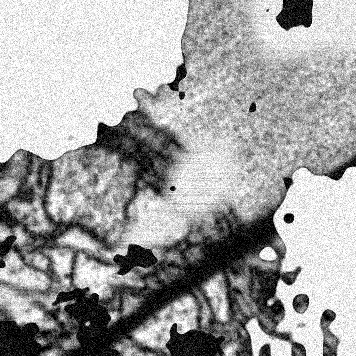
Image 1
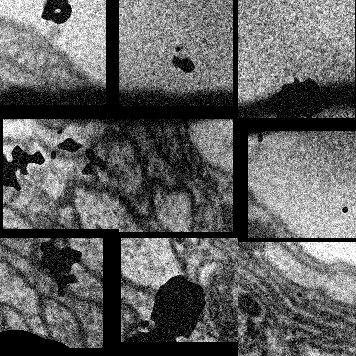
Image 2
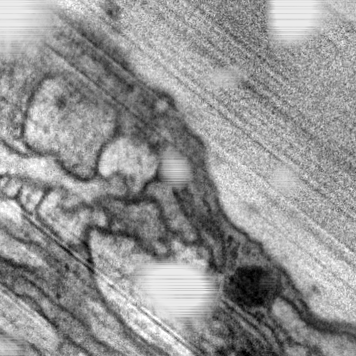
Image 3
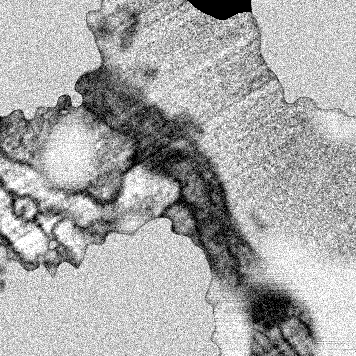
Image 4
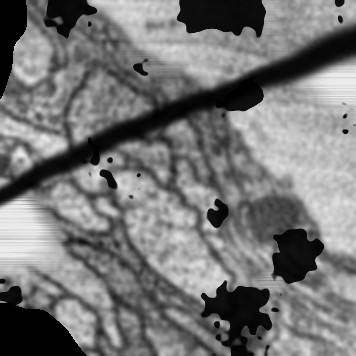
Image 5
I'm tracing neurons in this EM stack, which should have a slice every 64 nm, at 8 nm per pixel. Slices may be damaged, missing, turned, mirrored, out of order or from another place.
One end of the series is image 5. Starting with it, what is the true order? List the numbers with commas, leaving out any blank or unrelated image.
5, 4, 3, 2, 1

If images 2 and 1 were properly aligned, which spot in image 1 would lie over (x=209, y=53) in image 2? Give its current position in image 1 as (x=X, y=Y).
(x=263, y=108)

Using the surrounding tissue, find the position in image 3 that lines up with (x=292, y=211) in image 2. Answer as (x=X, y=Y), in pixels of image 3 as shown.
(x=298, y=263)

